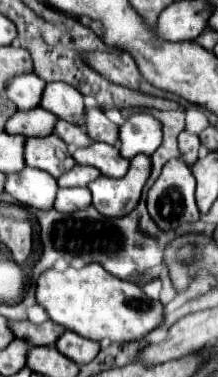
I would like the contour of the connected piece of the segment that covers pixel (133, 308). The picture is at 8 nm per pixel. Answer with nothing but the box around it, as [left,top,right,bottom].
[35,263,163,343]

